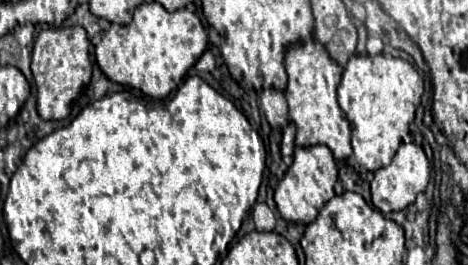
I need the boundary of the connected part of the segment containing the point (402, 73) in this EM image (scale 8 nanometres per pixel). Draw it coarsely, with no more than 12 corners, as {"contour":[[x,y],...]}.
{"contour":[[354,55],[338,85],[358,165],[392,161],[422,77],[392,55]]}

